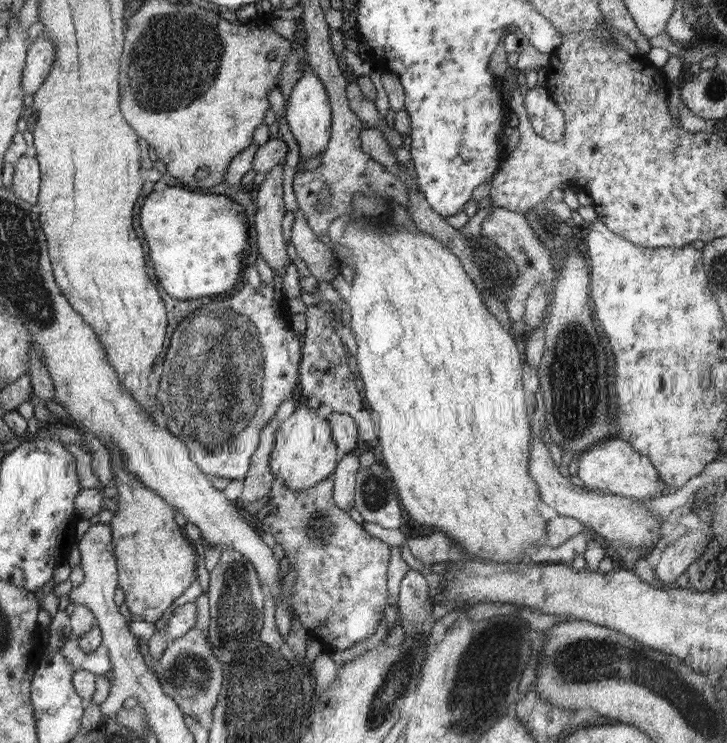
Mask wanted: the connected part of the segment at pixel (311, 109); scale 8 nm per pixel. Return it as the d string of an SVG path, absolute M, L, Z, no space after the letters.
M308 68L303 73L286 100L286 106L286 124L298 143L300 160L306 161L326 151L327 146L331 143L331 101L322 78L314 70Z

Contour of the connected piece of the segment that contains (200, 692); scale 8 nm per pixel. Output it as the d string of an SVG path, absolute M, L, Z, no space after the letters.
M192 628L184 637L176 638L157 662L159 667L156 669L156 677L163 691L179 703L184 714L208 725L222 689L225 663L214 656L211 644L202 632Z

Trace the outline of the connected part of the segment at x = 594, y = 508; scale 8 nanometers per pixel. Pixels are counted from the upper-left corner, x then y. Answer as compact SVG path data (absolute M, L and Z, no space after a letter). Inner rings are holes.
M538 436L531 442L530 473L548 506L554 508L560 516L575 518L585 529L591 530L600 539L614 542L612 546L621 550L640 546L642 550L646 550L646 553L642 554L642 557L646 558L654 548L662 547L665 543L663 539L658 539L658 536L661 536L662 523L649 509L652 498L636 500L574 485L568 477L564 477L558 471L558 466L552 462L550 451ZM631 502L639 504L639 511L633 509Z

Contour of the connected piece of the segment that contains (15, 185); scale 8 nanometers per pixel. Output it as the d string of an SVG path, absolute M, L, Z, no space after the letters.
M22 155L15 164L12 186L10 189L20 200L36 205L41 185L38 160Z

